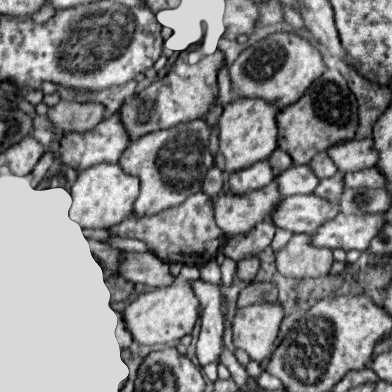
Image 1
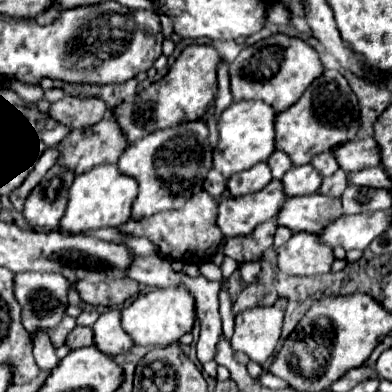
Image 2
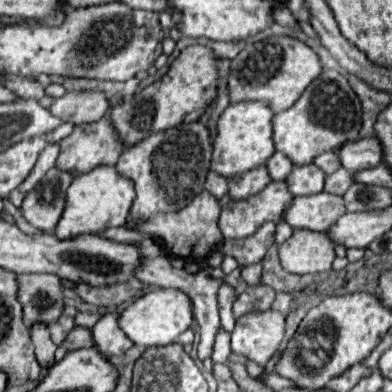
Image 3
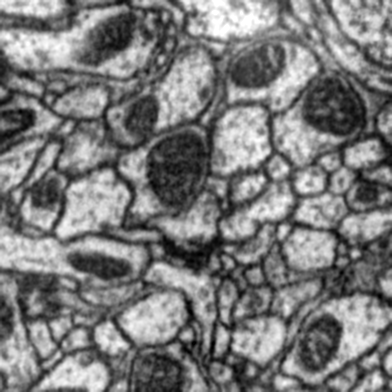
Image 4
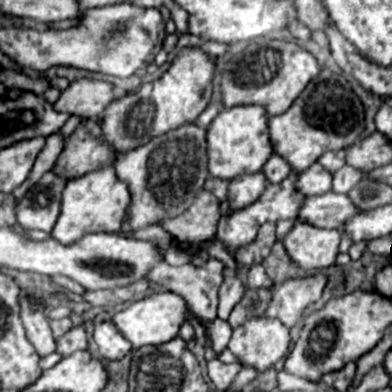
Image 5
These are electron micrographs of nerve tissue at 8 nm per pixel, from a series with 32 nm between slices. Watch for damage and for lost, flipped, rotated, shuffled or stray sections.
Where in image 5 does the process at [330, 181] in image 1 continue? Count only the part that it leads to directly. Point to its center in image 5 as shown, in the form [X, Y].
[348, 177]

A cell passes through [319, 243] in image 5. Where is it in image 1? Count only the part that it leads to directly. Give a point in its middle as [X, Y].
[301, 258]

